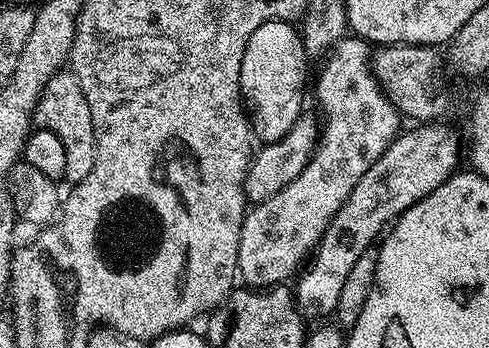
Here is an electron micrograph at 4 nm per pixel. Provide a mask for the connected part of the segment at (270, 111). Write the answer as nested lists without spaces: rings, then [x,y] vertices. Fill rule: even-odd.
[[[280,20],[266,22],[249,36],[249,44],[245,44],[245,56],[241,56],[241,72],[239,88],[242,101],[249,115],[254,137],[266,144],[281,140],[289,128],[304,113],[303,89],[308,89],[307,61],[309,55],[303,46],[298,29],[295,30],[290,21]]]

